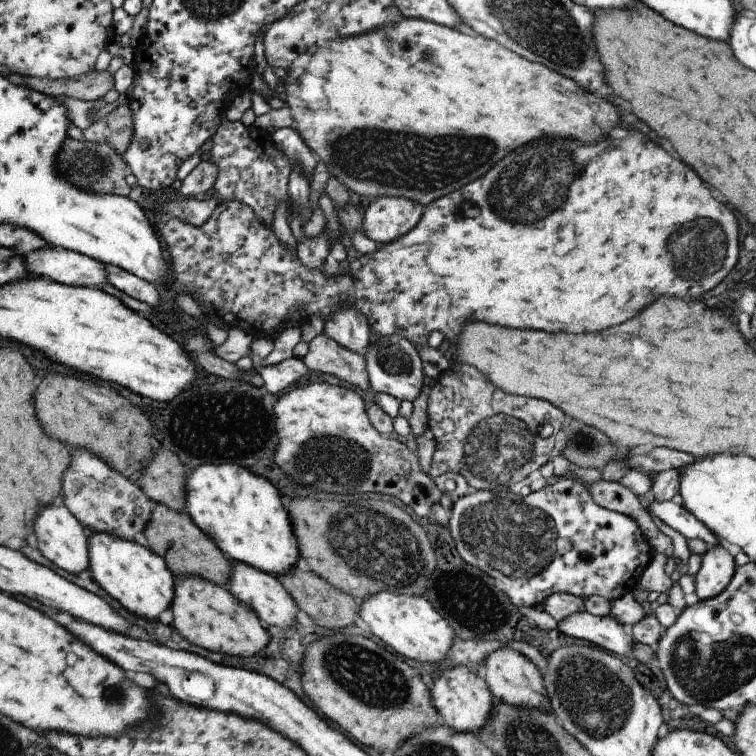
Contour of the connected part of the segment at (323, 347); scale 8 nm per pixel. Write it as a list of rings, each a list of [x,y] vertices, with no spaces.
[[[325,333],[310,341],[308,354],[301,359],[310,371],[330,374],[345,380],[348,385],[352,384],[366,392],[372,391],[364,355],[347,350]]]

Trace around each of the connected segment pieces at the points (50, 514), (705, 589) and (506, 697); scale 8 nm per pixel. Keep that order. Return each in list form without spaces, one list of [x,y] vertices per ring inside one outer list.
[[[56,502],[56,506],[44,506],[36,520],[38,550],[58,568],[72,574],[88,571],[88,532],[62,502]]]
[[[721,546],[709,548],[702,555],[702,565],[694,576],[695,594],[699,601],[718,596],[732,581],[735,574],[735,558]]]
[[[500,647],[496,652],[490,653],[479,666],[480,674],[484,677],[495,700],[522,708],[534,708],[534,710],[540,708],[540,712],[550,711],[553,714],[550,700],[546,698],[546,688],[544,688],[542,674],[539,674],[539,668],[520,652],[512,648]]]

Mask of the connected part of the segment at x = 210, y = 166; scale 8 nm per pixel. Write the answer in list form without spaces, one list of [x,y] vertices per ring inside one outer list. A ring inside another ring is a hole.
[[[202,160],[188,177],[182,181],[180,194],[185,198],[203,198],[208,197],[216,183],[218,177],[218,168],[210,160]]]

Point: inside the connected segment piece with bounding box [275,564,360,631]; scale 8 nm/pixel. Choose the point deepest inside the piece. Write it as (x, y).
(329, 607)

